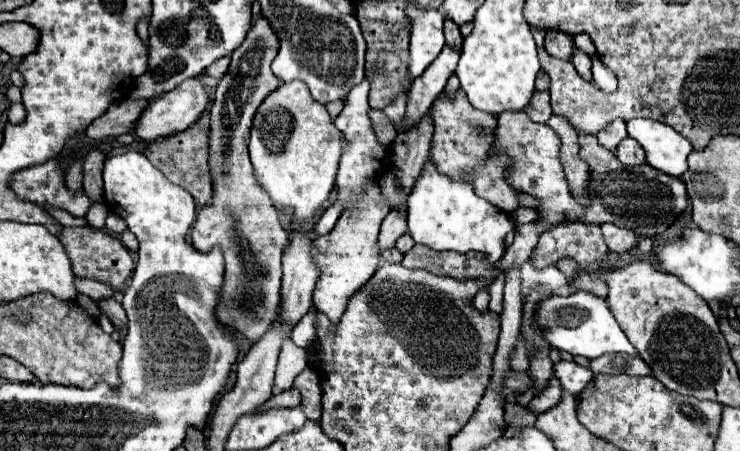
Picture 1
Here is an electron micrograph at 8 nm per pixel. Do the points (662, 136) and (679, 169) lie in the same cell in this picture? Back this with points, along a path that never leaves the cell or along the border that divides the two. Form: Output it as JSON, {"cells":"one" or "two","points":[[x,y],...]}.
{"cells":"one","points":[[672,153]]}

